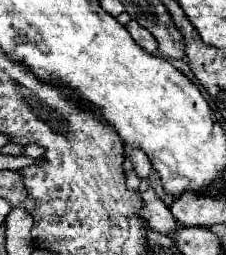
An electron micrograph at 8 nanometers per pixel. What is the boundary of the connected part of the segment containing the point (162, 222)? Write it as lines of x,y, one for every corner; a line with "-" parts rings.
148,189
144,193
140,193
142,197
142,209
140,209
140,217
144,217
150,225
150,229
160,231
160,233
172,233
178,223
172,217
170,209
166,207
166,203
154,193
154,189

